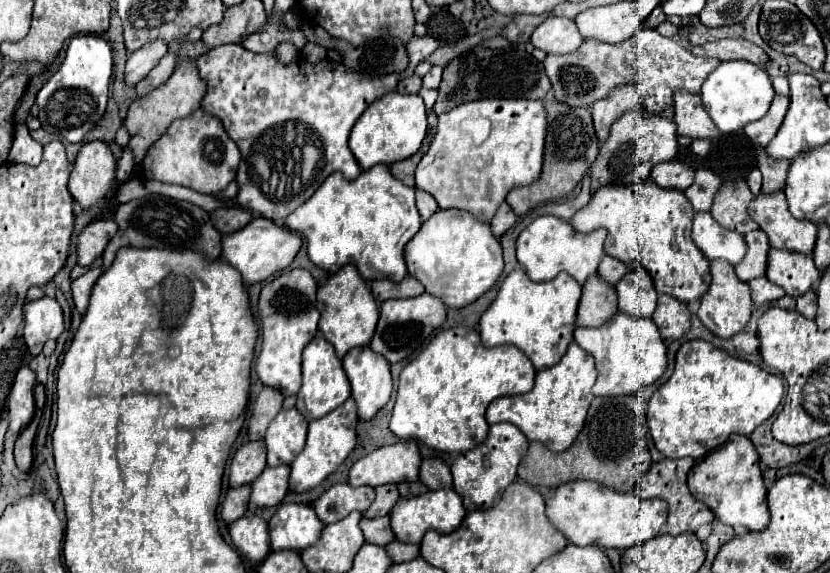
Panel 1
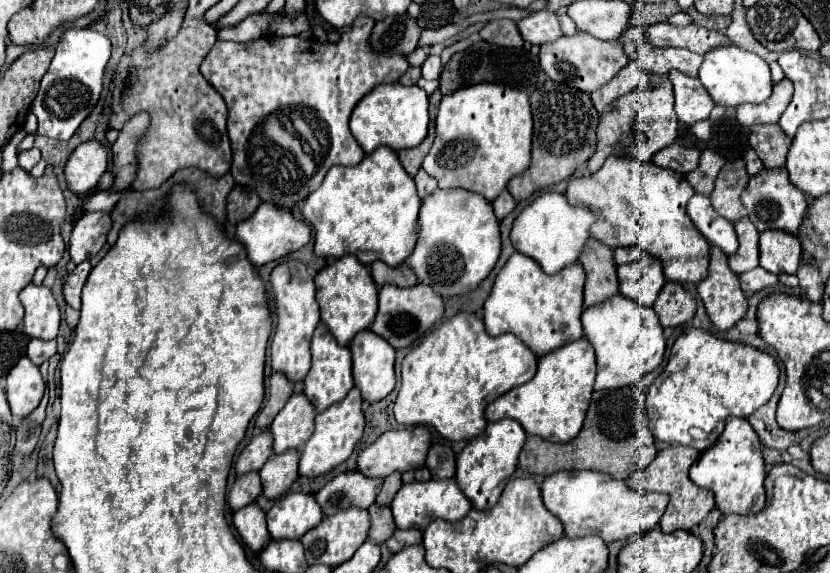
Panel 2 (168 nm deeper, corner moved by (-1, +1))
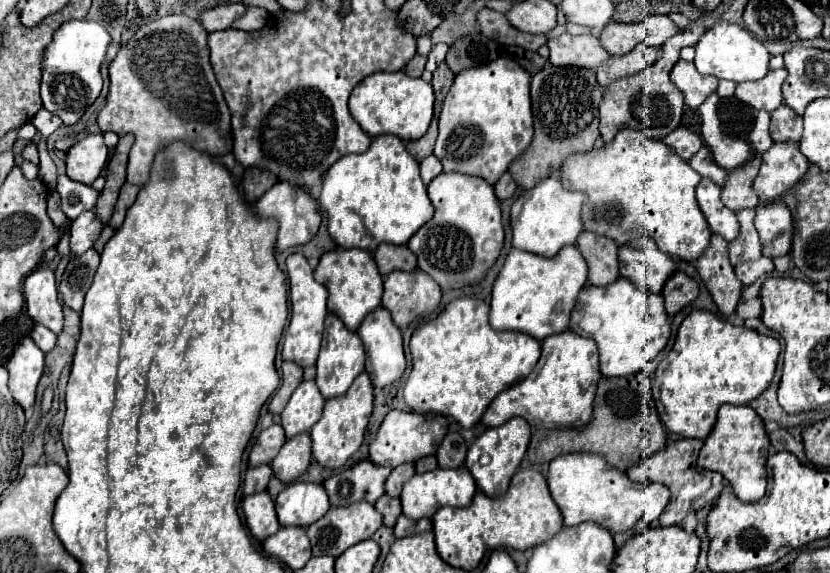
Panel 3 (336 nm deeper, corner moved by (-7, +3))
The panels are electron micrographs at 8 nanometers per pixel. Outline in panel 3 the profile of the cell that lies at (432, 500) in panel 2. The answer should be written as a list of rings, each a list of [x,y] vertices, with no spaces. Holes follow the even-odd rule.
[[[460,466],[460,468],[454,468],[454,470],[436,468],[436,470],[426,472],[426,474],[414,474],[404,484],[400,500],[402,500],[402,512],[410,520],[420,520],[420,518],[432,518],[434,512],[438,512],[438,508],[442,508],[442,506],[466,508],[472,502],[474,494],[476,494],[474,478],[470,476],[470,472],[464,466]]]

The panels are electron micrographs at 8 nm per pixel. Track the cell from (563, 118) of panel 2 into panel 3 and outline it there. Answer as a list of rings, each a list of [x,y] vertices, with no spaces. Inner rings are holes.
[[[546,66],[544,70],[540,70],[534,78],[532,78],[532,114],[534,114],[534,140],[530,144],[530,148],[516,158],[510,164],[510,174],[514,178],[514,182],[522,188],[522,190],[530,190],[536,186],[536,182],[558,174],[562,162],[570,156],[570,154],[582,154],[588,152],[596,146],[600,132],[598,132],[598,106],[602,100],[602,88],[596,82],[596,74],[592,70],[586,68],[556,68],[556,66]]]

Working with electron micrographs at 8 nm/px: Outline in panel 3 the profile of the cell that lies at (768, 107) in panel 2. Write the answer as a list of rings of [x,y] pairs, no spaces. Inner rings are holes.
[[[780,68],[770,70],[768,76],[758,82],[742,82],[736,86],[736,98],[756,110],[774,112],[782,106],[782,84],[786,76],[786,68]]]

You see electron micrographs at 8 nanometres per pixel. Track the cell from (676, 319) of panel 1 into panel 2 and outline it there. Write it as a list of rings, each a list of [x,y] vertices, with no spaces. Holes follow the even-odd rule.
[[[666,282],[652,308],[658,314],[660,324],[664,328],[674,328],[688,322],[694,316],[696,300],[682,284]]]

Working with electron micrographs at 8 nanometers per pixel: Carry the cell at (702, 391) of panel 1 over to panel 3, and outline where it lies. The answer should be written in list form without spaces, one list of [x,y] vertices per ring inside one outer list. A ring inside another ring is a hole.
[[[692,310],[678,330],[674,348],[660,362],[662,424],[682,438],[706,440],[722,404],[750,404],[770,386],[778,356],[780,342],[774,336],[732,326],[706,310]]]

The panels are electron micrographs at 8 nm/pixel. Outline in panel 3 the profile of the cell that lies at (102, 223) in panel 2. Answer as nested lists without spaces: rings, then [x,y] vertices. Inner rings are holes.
[[[94,210],[82,212],[82,216],[78,216],[70,226],[72,252],[76,256],[82,256],[86,250],[90,250],[94,246],[94,242],[100,238],[104,226],[106,224],[102,220],[98,220],[98,214]]]

